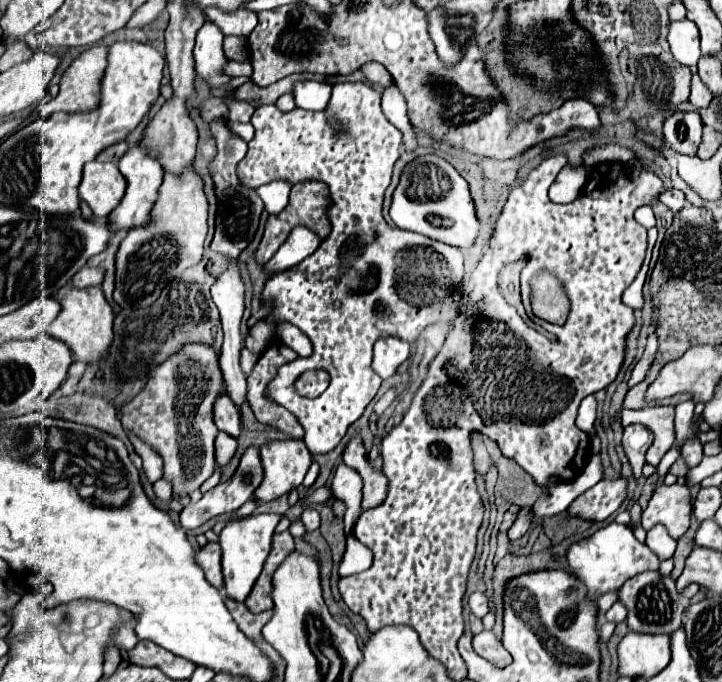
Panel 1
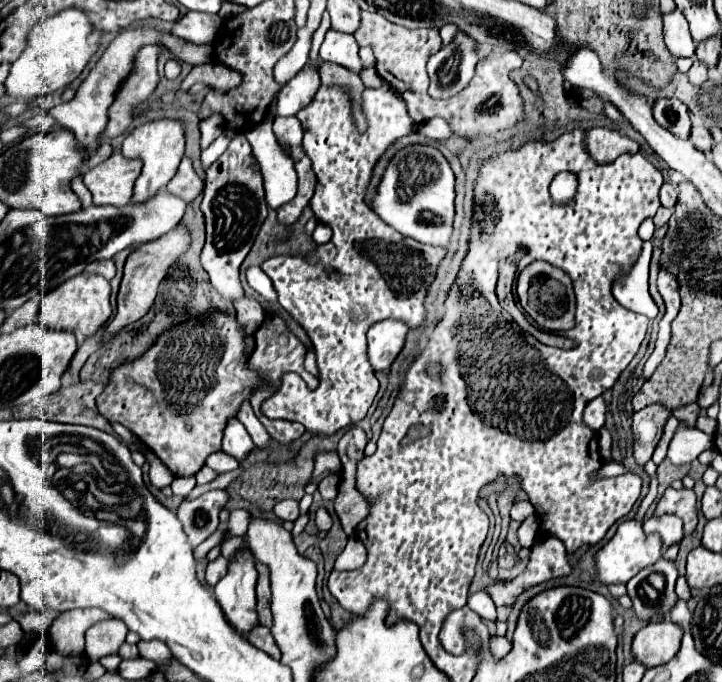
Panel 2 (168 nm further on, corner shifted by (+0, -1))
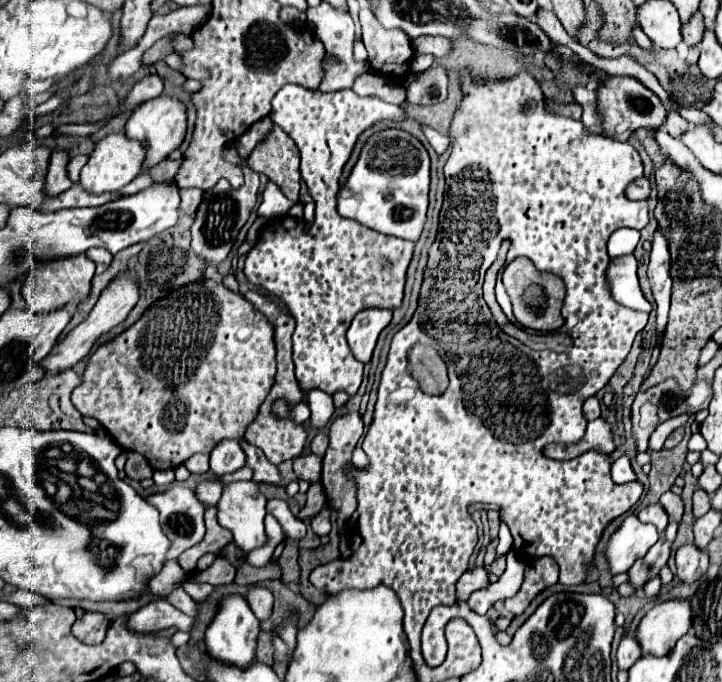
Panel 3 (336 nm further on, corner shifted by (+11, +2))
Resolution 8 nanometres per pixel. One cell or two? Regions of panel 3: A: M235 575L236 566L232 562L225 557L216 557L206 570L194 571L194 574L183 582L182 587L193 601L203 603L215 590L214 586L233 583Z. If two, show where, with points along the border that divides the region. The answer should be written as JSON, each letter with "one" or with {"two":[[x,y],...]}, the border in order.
{"A":{"two":[[188,578],[209,583],[213,587]]}}

